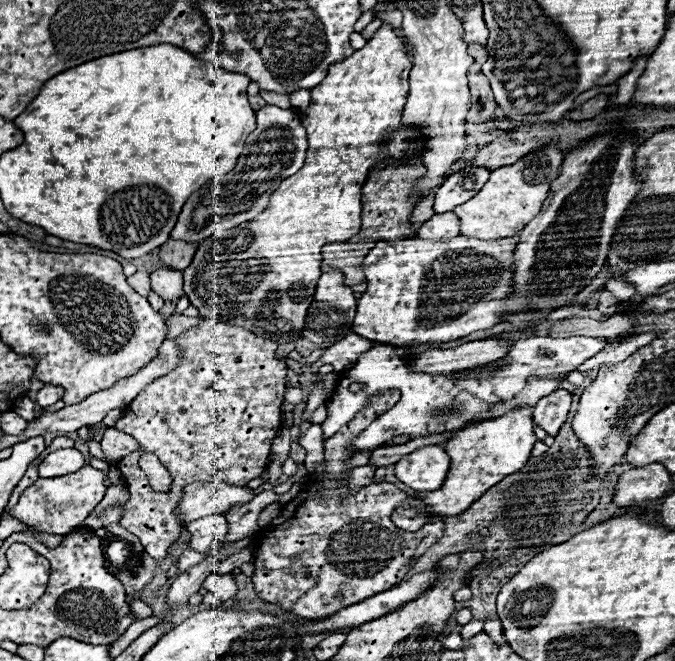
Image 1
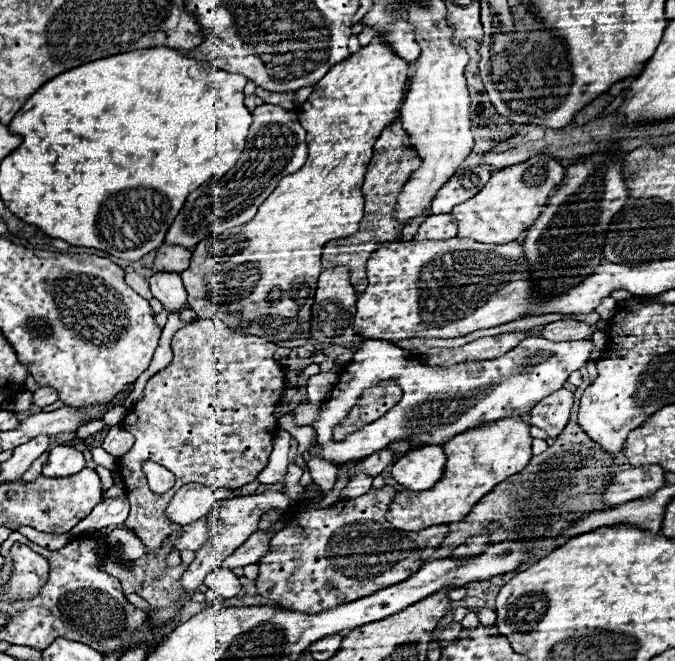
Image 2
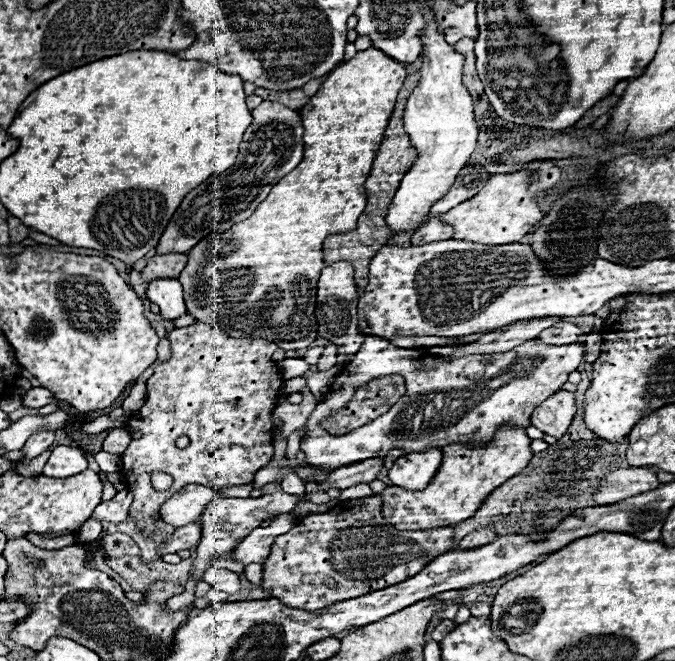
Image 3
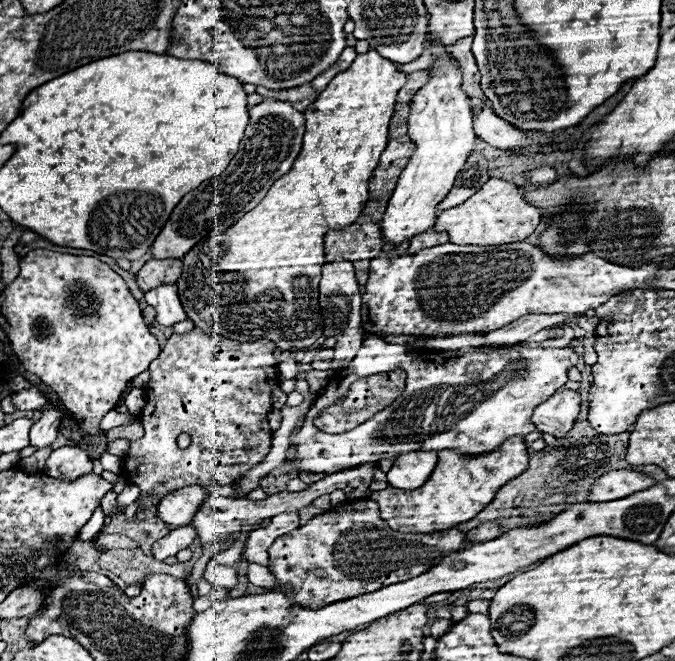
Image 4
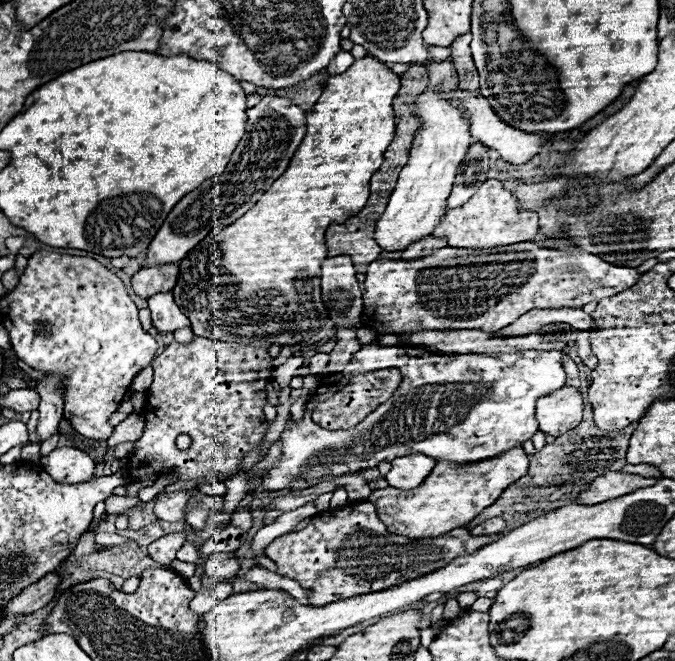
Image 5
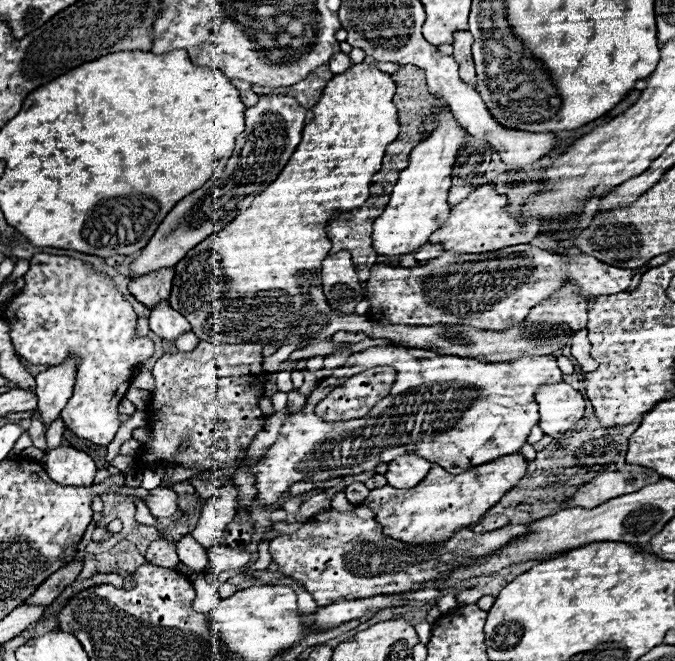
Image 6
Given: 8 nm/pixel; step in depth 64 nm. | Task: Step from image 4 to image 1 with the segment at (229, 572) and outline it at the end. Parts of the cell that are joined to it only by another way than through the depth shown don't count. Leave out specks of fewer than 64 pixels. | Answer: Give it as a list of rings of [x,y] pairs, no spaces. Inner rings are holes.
[[[218,574],[208,576],[206,582],[204,582],[204,588],[208,592],[216,594],[222,602],[228,600],[228,598],[232,598],[236,594],[236,590],[238,590],[238,586],[236,586],[236,582],[234,582],[232,576],[218,576]]]

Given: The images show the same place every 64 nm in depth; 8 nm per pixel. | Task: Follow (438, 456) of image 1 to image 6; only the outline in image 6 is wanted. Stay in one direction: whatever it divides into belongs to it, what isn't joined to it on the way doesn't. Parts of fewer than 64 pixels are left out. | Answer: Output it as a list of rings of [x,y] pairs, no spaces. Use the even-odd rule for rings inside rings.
[[[406,454],[406,456],[398,456],[396,460],[392,460],[384,476],[392,488],[412,488],[420,480],[426,478],[432,466],[434,466],[432,462],[428,462],[426,458],[418,454]]]

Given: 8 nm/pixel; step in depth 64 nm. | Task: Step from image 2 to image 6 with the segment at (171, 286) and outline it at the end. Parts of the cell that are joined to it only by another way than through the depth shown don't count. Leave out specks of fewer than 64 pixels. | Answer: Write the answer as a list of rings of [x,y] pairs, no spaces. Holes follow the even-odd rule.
[[[158,302],[152,312],[150,312],[150,330],[160,336],[160,338],[166,338],[170,342],[174,342],[182,332],[190,332],[190,324],[188,320],[176,312],[170,302]]]

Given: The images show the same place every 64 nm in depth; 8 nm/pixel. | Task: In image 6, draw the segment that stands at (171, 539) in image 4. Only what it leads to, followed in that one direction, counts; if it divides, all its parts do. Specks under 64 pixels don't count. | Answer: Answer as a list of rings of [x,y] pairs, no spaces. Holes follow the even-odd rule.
[[[154,540],[148,550],[146,550],[146,558],[162,568],[176,568],[178,564],[178,556],[176,556],[176,542],[170,540]]]

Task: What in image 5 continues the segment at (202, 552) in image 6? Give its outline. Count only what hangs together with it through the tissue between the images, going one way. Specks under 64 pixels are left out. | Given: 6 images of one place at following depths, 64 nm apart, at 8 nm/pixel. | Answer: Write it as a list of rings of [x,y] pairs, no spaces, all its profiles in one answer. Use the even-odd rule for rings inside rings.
[[[186,542],[180,550],[178,550],[178,556],[176,556],[178,560],[182,560],[182,562],[188,562],[188,564],[198,564],[198,550],[190,544],[190,542]]]

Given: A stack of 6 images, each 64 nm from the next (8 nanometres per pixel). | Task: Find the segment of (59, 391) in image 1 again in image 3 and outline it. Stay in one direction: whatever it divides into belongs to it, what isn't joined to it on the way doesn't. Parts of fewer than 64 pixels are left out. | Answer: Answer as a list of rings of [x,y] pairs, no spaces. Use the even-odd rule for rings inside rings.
[[[42,386],[32,388],[22,396],[22,404],[28,408],[42,408],[42,406],[52,404],[52,402],[54,402],[54,394]]]

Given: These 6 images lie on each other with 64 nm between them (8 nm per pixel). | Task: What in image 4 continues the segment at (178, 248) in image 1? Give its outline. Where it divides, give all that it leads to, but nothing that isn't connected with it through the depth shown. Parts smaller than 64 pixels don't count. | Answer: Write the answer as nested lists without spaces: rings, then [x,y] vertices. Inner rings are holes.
[[[164,258],[164,260],[148,260],[142,270],[136,274],[138,286],[142,292],[150,290],[152,286],[158,286],[162,282],[176,282],[182,272],[182,260],[180,258]]]

